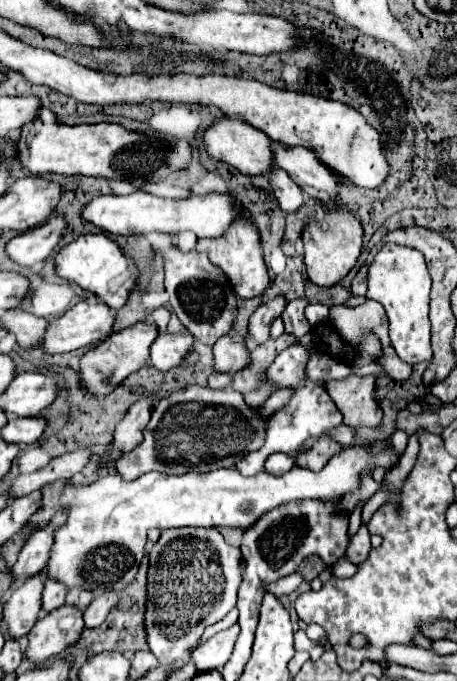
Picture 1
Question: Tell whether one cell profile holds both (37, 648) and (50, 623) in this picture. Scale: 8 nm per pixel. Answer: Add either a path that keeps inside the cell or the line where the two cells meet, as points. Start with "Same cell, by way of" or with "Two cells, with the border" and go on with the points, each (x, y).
Same cell, by way of (43, 636)

